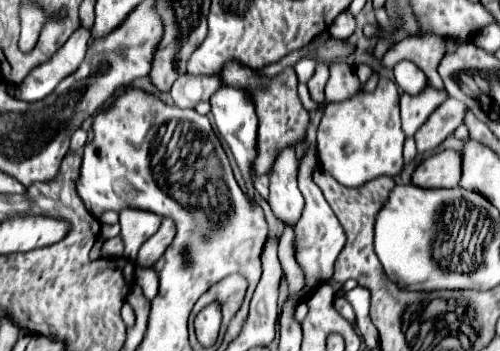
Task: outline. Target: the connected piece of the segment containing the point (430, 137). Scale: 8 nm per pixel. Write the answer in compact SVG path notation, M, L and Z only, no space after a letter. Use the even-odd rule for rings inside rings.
M448 98L440 108L436 108L414 136L418 152L432 150L450 134L454 134L454 130L462 124L462 118L466 116L466 110L468 106L464 102L458 102L456 98Z

